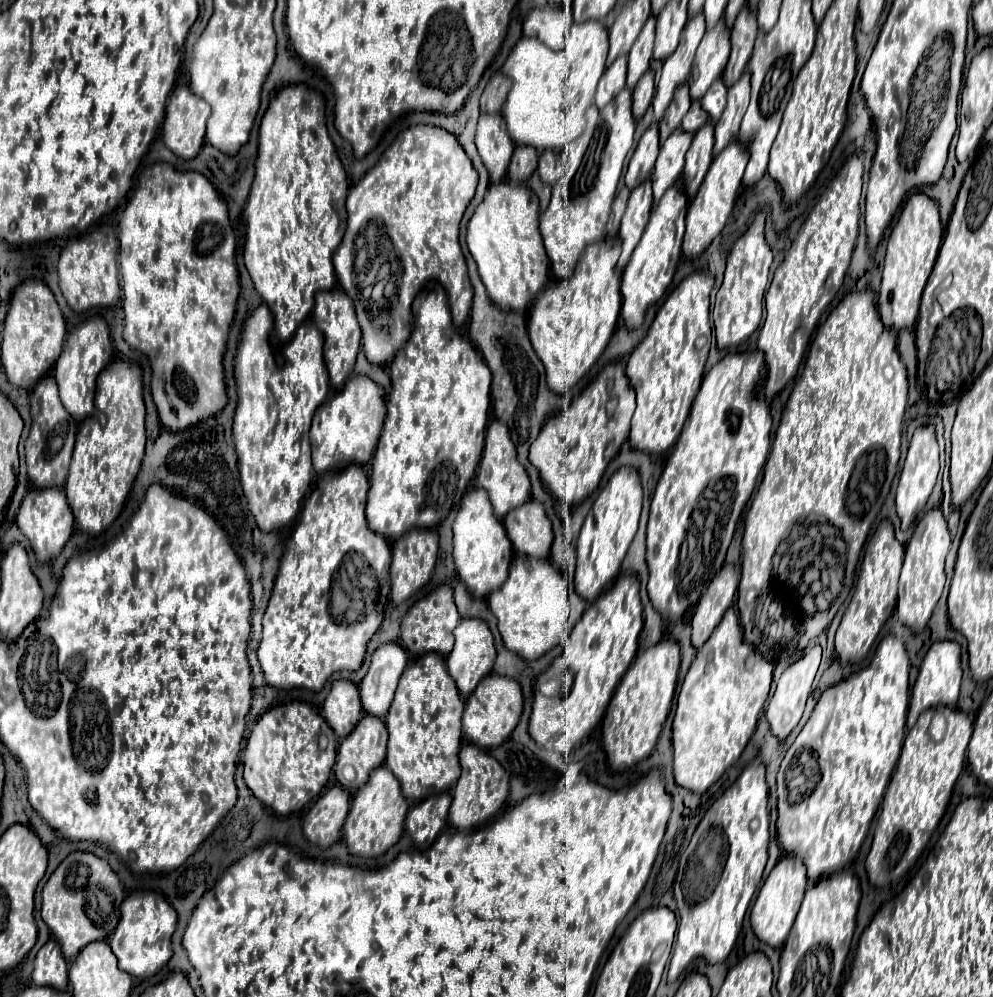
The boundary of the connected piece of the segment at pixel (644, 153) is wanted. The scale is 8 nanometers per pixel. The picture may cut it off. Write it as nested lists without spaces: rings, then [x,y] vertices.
[[[653,122],[649,126],[649,130],[643,134],[643,138],[639,140],[639,144],[629,160],[629,168],[625,174],[625,184],[629,190],[639,186],[643,180],[647,180],[647,176],[657,160],[657,154],[659,154],[659,128],[657,128],[657,122]]]

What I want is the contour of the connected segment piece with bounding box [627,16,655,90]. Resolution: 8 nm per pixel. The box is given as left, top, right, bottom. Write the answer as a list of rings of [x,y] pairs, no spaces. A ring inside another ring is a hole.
[[[651,16],[629,52],[629,68],[627,68],[627,88],[629,90],[633,90],[639,78],[649,70],[651,56],[653,56],[653,40],[655,40],[655,18]]]

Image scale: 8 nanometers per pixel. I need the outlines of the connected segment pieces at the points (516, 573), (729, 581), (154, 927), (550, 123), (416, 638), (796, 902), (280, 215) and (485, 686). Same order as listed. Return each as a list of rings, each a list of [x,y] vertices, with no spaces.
[[[517,556],[511,564],[507,582],[503,584],[503,588],[493,592],[487,602],[497,618],[497,628],[501,632],[505,648],[515,652],[523,660],[541,658],[545,652],[557,646],[561,636],[565,634],[569,618],[567,584],[549,560]]]
[[[725,564],[721,572],[711,580],[707,594],[699,600],[695,616],[691,620],[695,648],[701,648],[709,640],[715,626],[723,618],[725,610],[733,606],[737,586],[739,586],[739,568],[733,564]]]
[[[133,892],[125,898],[121,908],[121,920],[115,932],[109,936],[113,954],[119,960],[119,968],[135,978],[155,976],[173,956],[171,936],[177,926],[177,912],[157,892]]]
[[[599,20],[573,24],[563,50],[555,52],[541,40],[523,38],[509,54],[503,74],[511,80],[503,118],[515,144],[533,146],[537,152],[561,152],[585,128],[585,112],[593,104],[595,88],[605,72],[607,28]]]
[[[441,584],[431,596],[419,600],[403,618],[401,622],[401,646],[411,654],[427,654],[437,652],[441,656],[447,656],[453,648],[453,628],[459,624],[459,612],[453,602],[453,592],[449,584]]]
[[[783,856],[775,864],[775,868],[771,870],[765,884],[761,886],[757,900],[751,908],[751,926],[753,926],[753,932],[759,940],[767,942],[773,948],[781,948],[785,944],[787,934],[789,934],[789,930],[795,922],[795,916],[799,912],[805,888],[807,888],[807,876],[805,876],[803,862],[797,856]]]
[[[303,84],[279,90],[261,120],[259,158],[245,208],[245,268],[275,320],[275,340],[285,344],[315,308],[315,294],[337,286],[333,254],[341,244],[349,180],[327,134],[323,98]]]
[[[489,674],[479,682],[475,692],[467,698],[467,706],[465,706],[465,712],[463,712],[465,738],[471,744],[485,748],[485,750],[497,748],[511,736],[511,732],[519,724],[521,712],[523,712],[521,686],[511,678]]]

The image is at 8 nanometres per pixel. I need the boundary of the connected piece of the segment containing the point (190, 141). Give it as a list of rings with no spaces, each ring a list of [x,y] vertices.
[[[177,86],[167,102],[163,122],[163,142],[179,158],[191,160],[205,144],[205,124],[211,114],[207,102],[191,92],[189,86]]]

